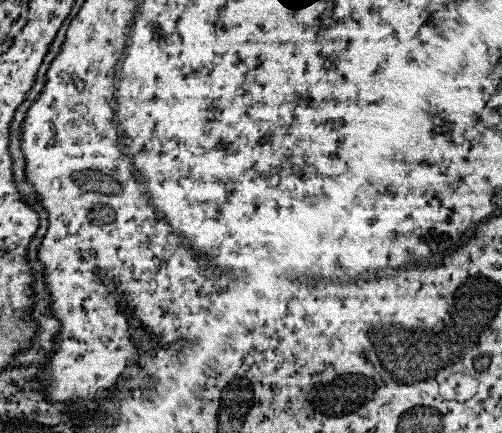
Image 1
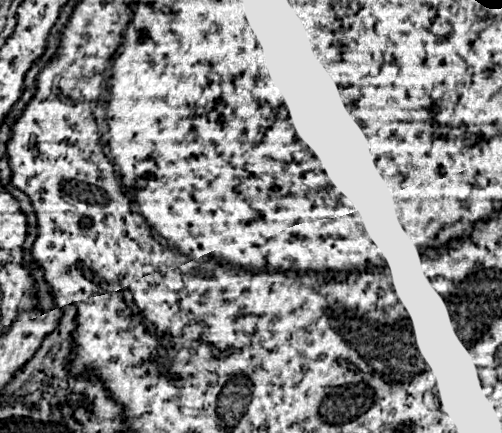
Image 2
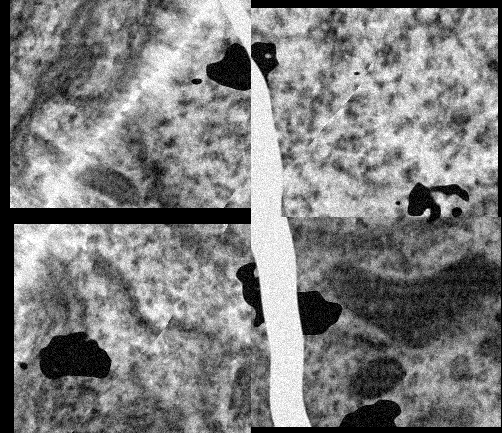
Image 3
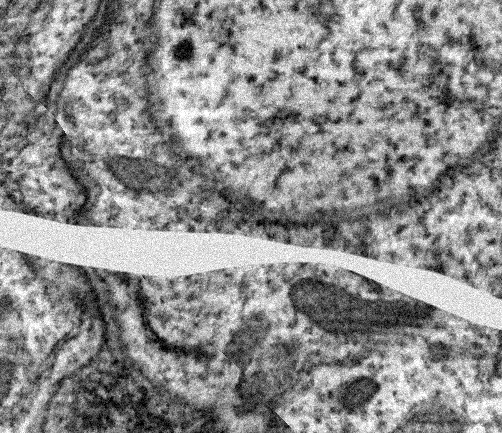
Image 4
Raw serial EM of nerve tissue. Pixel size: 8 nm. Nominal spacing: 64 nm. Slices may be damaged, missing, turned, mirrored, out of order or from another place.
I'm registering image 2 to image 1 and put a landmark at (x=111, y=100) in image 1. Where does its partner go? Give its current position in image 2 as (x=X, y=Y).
(x=90, y=106)

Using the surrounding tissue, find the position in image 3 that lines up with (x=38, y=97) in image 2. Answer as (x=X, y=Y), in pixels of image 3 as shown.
(x=43, y=97)

